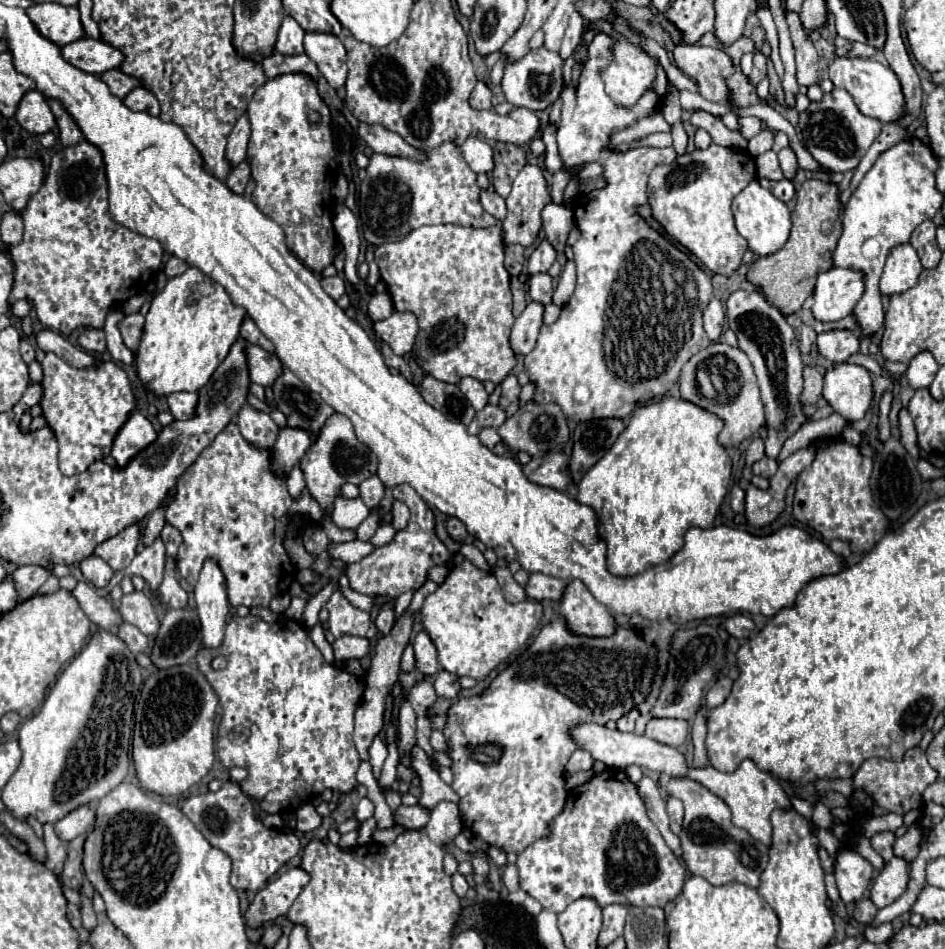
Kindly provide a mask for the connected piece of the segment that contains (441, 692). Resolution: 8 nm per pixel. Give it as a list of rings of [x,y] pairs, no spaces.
[[[439,671],[437,679],[435,679],[435,691],[439,697],[447,697],[447,699],[457,699],[459,697],[459,683],[457,677],[447,673],[447,671]]]

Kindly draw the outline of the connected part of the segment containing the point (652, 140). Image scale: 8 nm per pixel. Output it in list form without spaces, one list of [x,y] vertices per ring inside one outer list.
[[[653,133],[641,141],[635,141],[633,145],[651,145],[651,147],[669,147],[673,143],[671,133]]]

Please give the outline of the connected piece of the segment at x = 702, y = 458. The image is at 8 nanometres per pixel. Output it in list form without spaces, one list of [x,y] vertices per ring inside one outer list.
[[[663,397],[661,401],[657,403],[649,403],[649,405],[641,405],[635,409],[635,413],[631,415],[625,431],[617,437],[617,441],[613,443],[613,447],[583,475],[581,483],[579,483],[579,495],[577,495],[577,501],[583,503],[583,505],[591,505],[599,517],[599,535],[605,537],[607,541],[607,567],[613,575],[621,575],[621,577],[629,577],[629,575],[637,575],[641,573],[643,569],[647,569],[649,565],[659,565],[659,563],[665,563],[669,561],[681,547],[683,547],[683,535],[689,527],[701,527],[701,529],[707,529],[707,527],[713,527],[713,521],[715,521],[715,515],[727,495],[727,489],[729,489],[729,481],[731,481],[731,457],[727,455],[727,451],[723,449],[723,445],[719,443],[719,433],[723,429],[723,419],[719,419],[717,415],[709,413],[707,409],[691,403],[691,401],[685,401],[681,397]]]

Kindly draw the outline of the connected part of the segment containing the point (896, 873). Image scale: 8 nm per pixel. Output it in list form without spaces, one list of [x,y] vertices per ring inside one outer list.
[[[893,857],[885,869],[877,875],[873,887],[871,887],[871,901],[881,909],[891,905],[895,899],[899,899],[907,891],[911,873],[911,863],[903,857]]]

